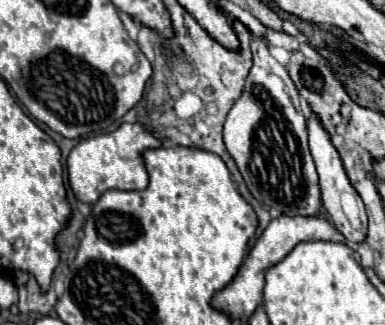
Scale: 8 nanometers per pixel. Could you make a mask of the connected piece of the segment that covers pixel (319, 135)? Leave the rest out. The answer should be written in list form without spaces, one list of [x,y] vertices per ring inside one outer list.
[[[309,113],[307,119],[307,131],[309,131],[309,149],[319,173],[319,187],[321,187],[321,199],[327,207],[327,213],[333,221],[333,225],[345,235],[347,241],[351,243],[359,243],[365,239],[367,233],[367,215],[363,209],[363,201],[359,197],[359,193],[355,193],[355,187],[351,185],[345,169],[343,169],[343,161],[339,157],[339,151],[335,149],[335,145],[331,143],[331,135],[327,133],[327,129],[323,127],[321,119],[317,113]]]

